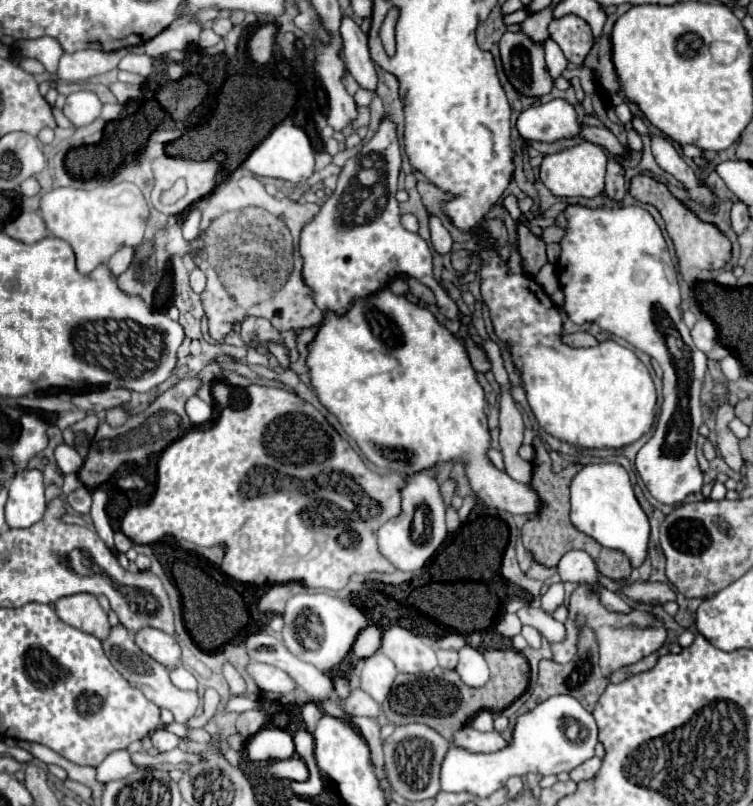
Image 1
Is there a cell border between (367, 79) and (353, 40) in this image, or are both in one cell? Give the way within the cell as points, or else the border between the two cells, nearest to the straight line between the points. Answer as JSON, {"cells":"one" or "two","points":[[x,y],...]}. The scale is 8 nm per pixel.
{"cells":"one","points":[[360,73]]}

